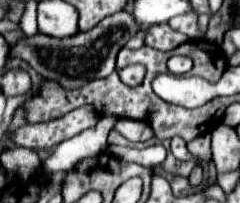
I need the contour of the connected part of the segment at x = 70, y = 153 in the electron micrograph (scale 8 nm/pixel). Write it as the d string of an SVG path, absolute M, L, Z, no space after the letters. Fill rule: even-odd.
M100 117L100 121L92 127L86 129L84 133L78 133L73 138L66 140L58 147L56 151L44 161L44 173L52 171L64 171L74 167L80 159L88 159L94 155L100 155L106 151L106 135L113 129L116 117ZM102 137L102 139L98 139Z

